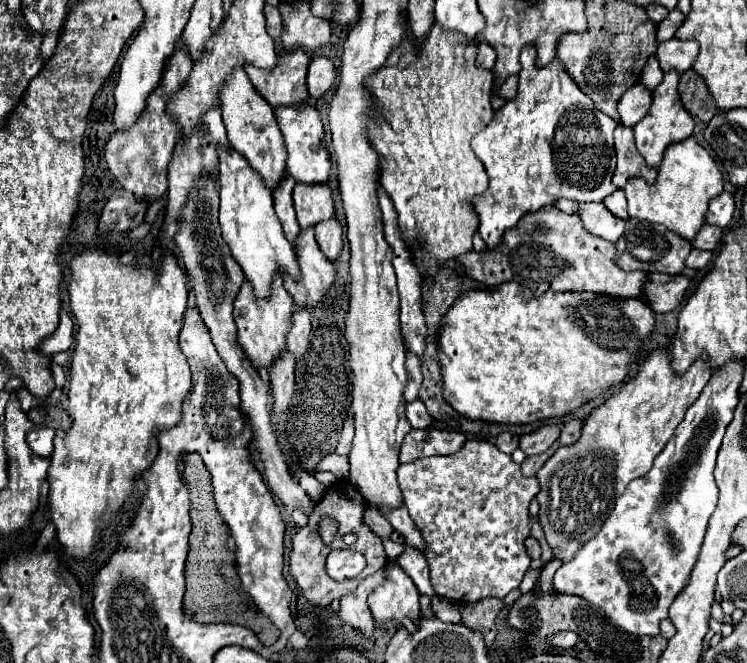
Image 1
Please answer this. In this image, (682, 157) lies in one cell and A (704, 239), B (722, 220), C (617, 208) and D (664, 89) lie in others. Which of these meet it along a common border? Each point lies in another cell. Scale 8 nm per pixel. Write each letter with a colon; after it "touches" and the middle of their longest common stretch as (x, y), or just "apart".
A: touches (697, 232)
B: touches (708, 205)
C: touches (627, 203)
D: touches (668, 145)

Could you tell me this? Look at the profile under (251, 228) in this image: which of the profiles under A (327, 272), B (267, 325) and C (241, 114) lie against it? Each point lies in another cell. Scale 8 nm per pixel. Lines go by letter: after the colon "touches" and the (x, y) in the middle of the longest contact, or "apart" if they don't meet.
A: touches (296, 262)
B: touches (269, 286)
C: touches (251, 165)

